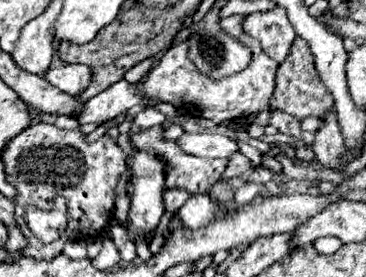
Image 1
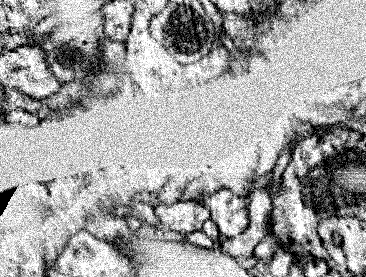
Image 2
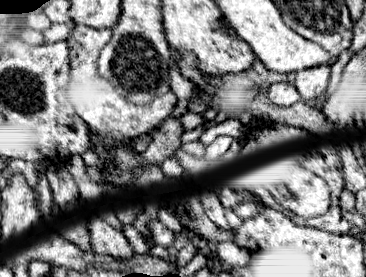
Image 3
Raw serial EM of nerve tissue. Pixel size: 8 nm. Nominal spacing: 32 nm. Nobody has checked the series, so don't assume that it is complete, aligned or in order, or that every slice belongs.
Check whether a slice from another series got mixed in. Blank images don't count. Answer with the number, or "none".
none

